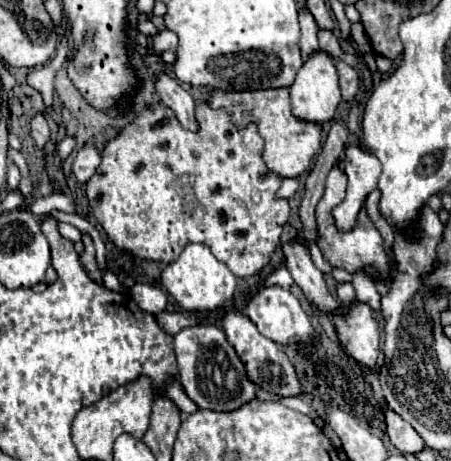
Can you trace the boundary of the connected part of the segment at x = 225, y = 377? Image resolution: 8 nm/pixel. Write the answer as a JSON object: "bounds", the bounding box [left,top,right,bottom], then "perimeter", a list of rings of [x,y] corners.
{"bounds":[174,325,258,411],"perimeter":[[[196,325],[182,329],[174,335],[174,351],[180,371],[180,383],[186,395],[200,407],[212,411],[236,411],[240,405],[256,399],[258,385],[250,381],[244,363],[236,355],[234,347],[226,341],[226,335],[216,325]]]}

